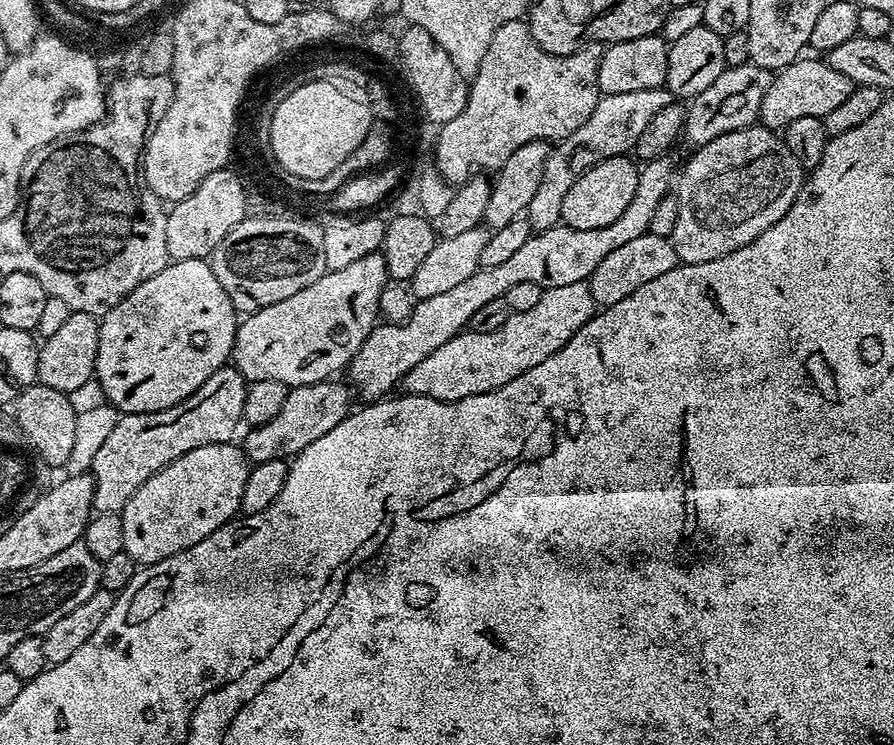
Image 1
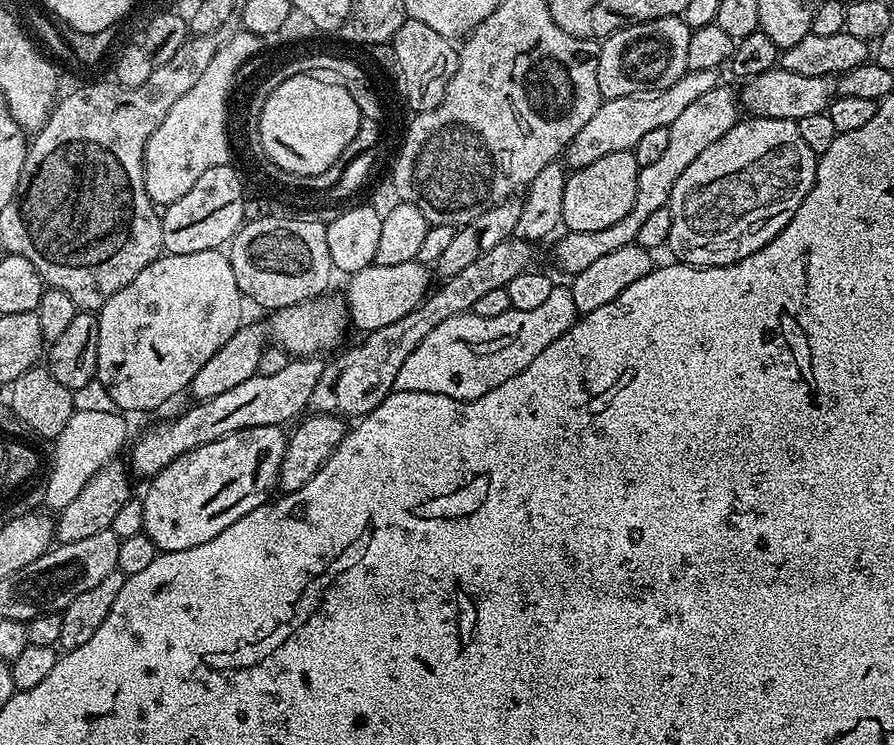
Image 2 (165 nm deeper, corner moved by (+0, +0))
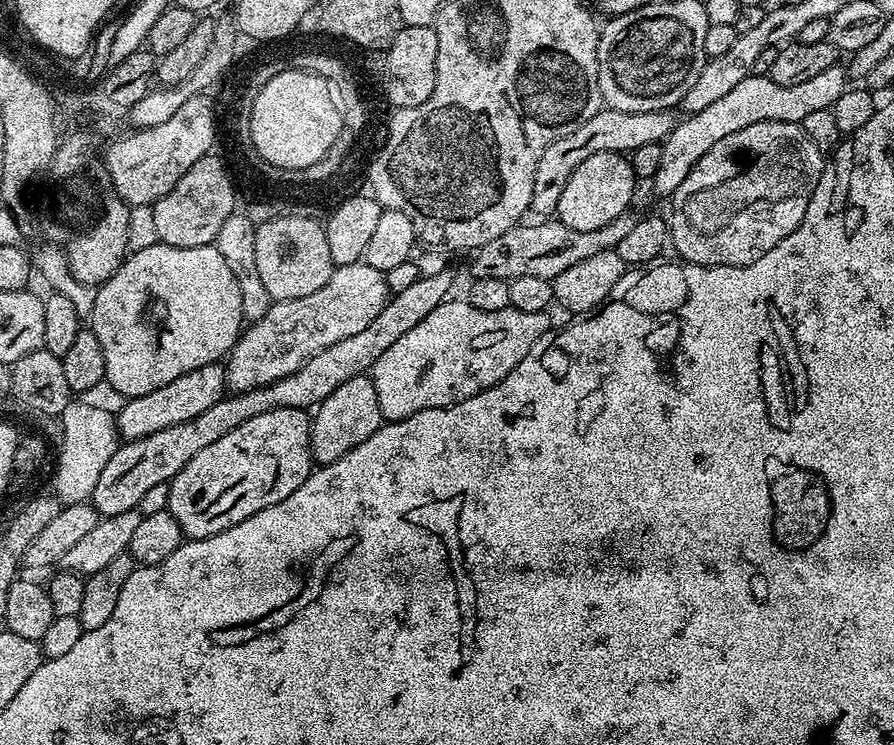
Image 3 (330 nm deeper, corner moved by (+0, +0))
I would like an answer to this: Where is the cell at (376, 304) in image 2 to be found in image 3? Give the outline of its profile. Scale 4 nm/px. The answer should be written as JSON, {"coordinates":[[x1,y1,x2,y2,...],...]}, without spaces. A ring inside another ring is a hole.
{"coordinates":[[361,262,333,267,330,282,322,290,314,290,306,298,275,301,261,320,251,321,241,331,226,357,227,387,236,394,252,392,294,374,326,346,366,330,389,299,385,273,374,270,374,266]]}

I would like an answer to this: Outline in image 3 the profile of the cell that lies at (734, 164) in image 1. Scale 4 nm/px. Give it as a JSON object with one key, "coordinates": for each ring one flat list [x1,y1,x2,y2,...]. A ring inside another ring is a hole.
{"coordinates":[[754,122,754,126,746,126,746,130,738,130,734,134,726,134,726,138,722,138,722,142,714,142,714,146,710,146,710,150,706,150,706,154,702,154,702,158,698,158,698,162,690,170,690,174,686,174,686,178,682,182,682,186,678,186,678,190,673,192,670,197,672,203,672,216,667,217,668,231,670,233,670,244,681,261,690,264,701,264,702,266,742,266,754,262,758,258,762,258,762,254,766,254,766,250,774,250,774,246,778,246,778,242,782,242,782,238,786,238,786,234,790,234,802,222,802,218,806,214,806,206,810,206,810,198,814,194,814,190,820,181,820,174,824,170,826,163,825,153,818,150,818,146,814,146,814,142,810,142,810,138,806,138,803,127,790,122]]}

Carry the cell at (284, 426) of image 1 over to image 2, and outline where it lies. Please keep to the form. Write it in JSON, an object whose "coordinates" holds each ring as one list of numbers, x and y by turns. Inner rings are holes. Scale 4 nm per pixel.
{"coordinates":[[509,238,498,242,498,246,486,250,482,258,470,262,470,266,466,266,460,273,447,277,437,292,436,289,429,291,424,301,410,310,406,318,398,318,398,322,390,322,390,326,382,326,382,330,367,333,361,339,364,341,353,348,345,347,339,353,340,357,325,363,315,383,309,407,319,415,341,418,359,418,376,409,393,391,398,372,406,358,414,354,414,346,418,346,418,342,422,342,422,338,426,338,434,326,442,326,446,318,472,311,474,302,478,302,478,298,483,298,489,290,505,288,510,278,529,271,533,267,532,248,533,245,527,240]]}

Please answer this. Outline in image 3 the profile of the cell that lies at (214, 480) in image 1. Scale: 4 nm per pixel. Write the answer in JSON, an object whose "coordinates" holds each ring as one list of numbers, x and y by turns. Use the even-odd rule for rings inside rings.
{"coordinates":[[302,408,266,410,266,414,258,414,254,418,250,418,250,422,242,422,242,426,234,426,234,430,222,434,222,438,218,438,218,442,205,446,203,450,198,450,198,454,194,454,194,458,190,458,190,462,186,462,186,466,182,466,182,470,178,470,178,474,168,484,167,512,172,515,174,522,178,522,178,526,183,530,187,539,201,540,258,514,258,510,266,510,266,506,274,506,274,502,282,502,282,498,290,498,290,494,294,494,294,490,298,490,298,486,302,486,302,482,306,482,306,478,314,471,312,447,310,446,311,437,312,422,309,413]]}

